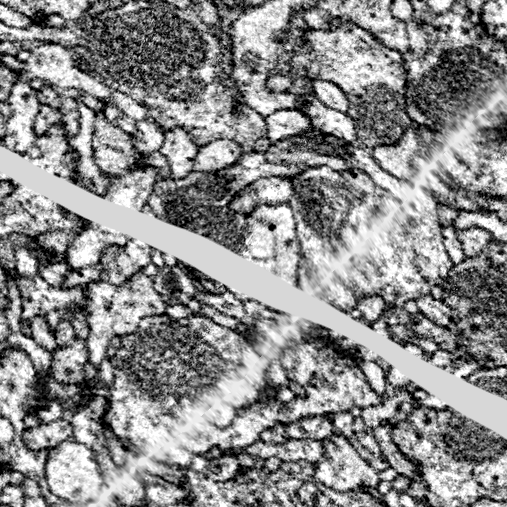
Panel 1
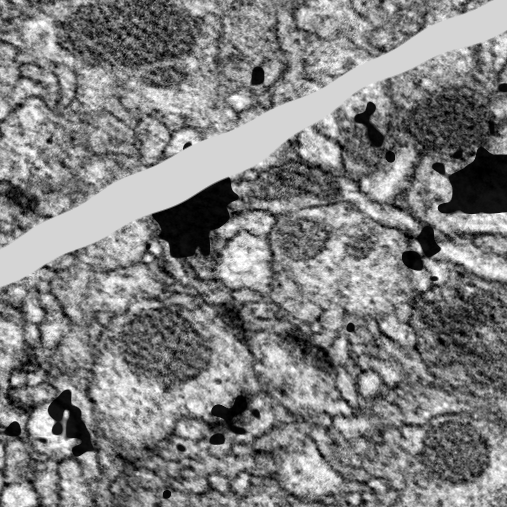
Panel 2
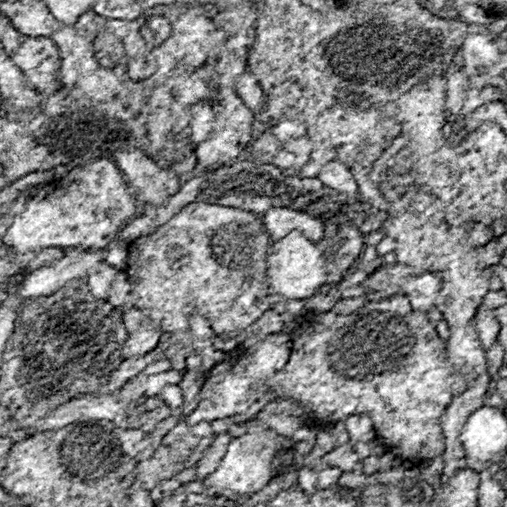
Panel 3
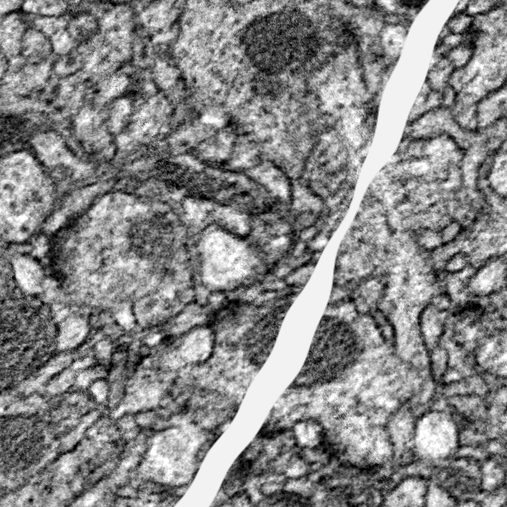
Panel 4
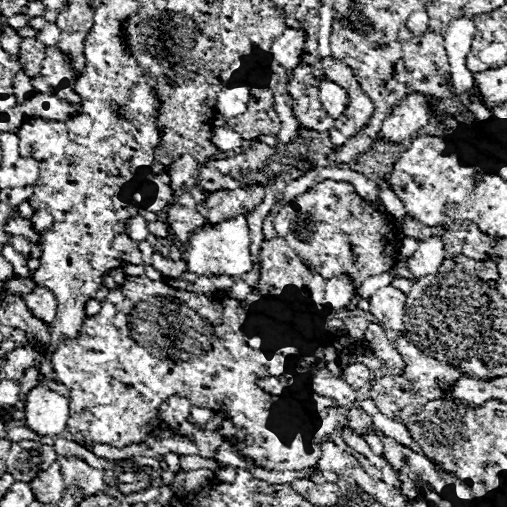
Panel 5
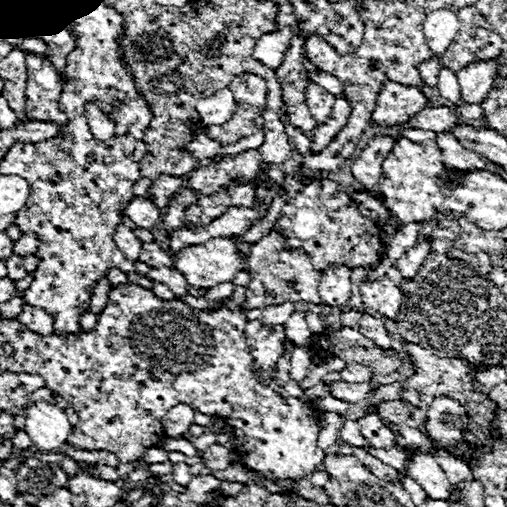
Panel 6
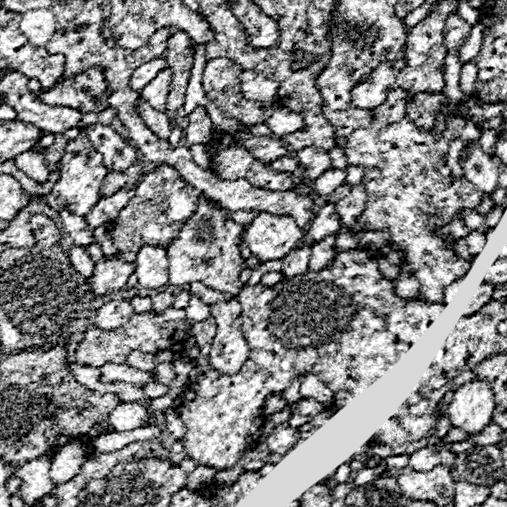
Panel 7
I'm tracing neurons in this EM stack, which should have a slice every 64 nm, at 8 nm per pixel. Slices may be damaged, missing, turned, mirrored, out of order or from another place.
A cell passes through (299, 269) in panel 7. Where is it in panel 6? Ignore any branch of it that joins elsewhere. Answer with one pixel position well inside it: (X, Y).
(172, 279)

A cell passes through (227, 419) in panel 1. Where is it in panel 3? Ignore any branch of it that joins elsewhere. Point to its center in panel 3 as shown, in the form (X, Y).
(361, 428)

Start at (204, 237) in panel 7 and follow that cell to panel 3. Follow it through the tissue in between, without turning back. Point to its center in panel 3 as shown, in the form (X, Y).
(240, 314)

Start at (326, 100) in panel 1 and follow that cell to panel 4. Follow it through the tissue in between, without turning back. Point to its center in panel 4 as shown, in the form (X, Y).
(117, 116)

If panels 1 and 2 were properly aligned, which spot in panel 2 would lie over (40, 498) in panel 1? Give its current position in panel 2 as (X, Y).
(20, 453)

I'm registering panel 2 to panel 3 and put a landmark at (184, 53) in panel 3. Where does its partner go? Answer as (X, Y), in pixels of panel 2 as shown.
(339, 27)

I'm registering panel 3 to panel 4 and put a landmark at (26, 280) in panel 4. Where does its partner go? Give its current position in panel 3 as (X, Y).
(100, 284)

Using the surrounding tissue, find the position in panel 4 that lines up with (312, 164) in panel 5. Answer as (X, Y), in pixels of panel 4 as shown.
(133, 174)

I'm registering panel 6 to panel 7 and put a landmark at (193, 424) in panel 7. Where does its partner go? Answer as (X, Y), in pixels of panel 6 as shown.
(307, 436)

